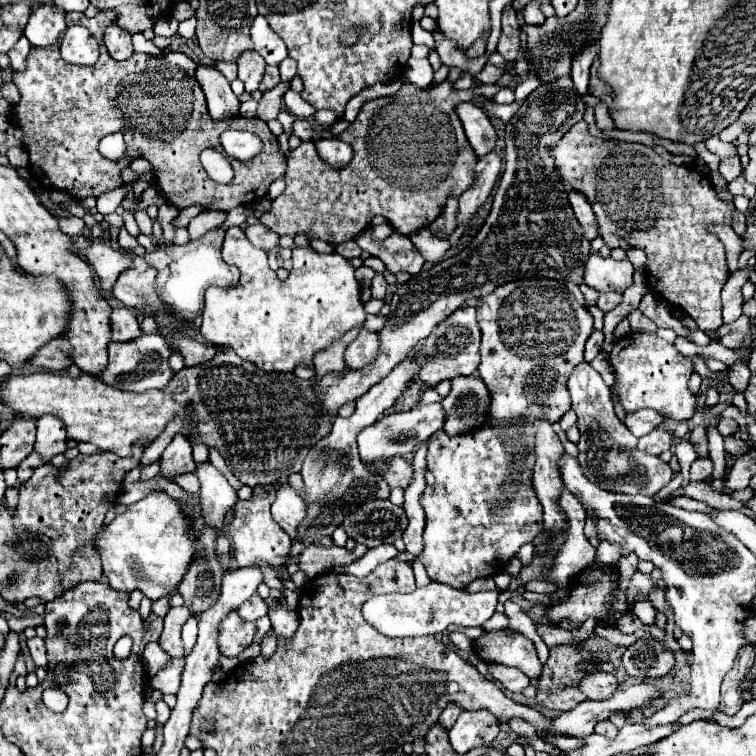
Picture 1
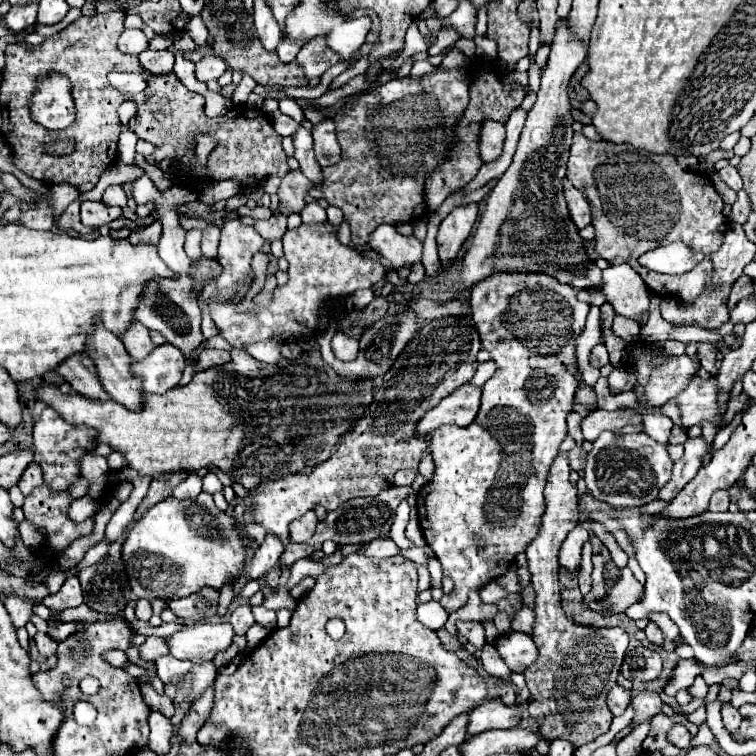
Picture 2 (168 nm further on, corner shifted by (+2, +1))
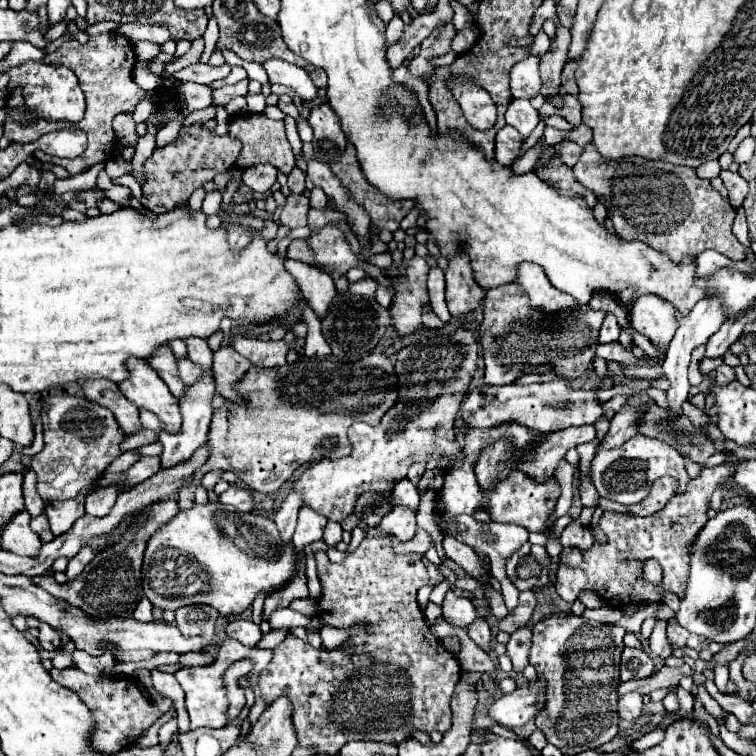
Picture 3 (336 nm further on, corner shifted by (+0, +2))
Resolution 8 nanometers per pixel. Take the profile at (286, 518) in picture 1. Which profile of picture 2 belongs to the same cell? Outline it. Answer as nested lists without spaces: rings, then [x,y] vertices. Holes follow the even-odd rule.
[[[313,510],[307,512],[303,518],[293,520],[289,524],[289,538],[291,538],[291,542],[307,542],[313,536],[317,524],[319,524],[319,518],[317,518],[317,514]]]

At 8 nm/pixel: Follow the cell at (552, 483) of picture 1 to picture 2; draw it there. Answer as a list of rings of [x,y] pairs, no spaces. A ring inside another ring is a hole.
[[[559,454],[553,460],[545,502],[547,510],[543,514],[543,524],[537,538],[527,546],[527,560],[531,570],[531,584],[535,588],[535,626],[531,632],[533,642],[539,648],[539,658],[525,668],[523,676],[527,680],[529,696],[529,716],[537,722],[541,736],[549,742],[561,738],[571,742],[575,748],[593,742],[597,736],[605,734],[611,726],[613,714],[607,708],[609,688],[617,682],[619,668],[629,644],[629,636],[623,628],[593,628],[581,626],[565,616],[561,608],[561,594],[557,584],[557,552],[567,538],[567,534],[577,526],[577,488],[569,480],[571,468],[567,454]]]

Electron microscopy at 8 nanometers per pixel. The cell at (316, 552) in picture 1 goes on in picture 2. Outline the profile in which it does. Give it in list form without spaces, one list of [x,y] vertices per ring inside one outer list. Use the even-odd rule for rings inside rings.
[[[387,534],[387,536],[377,536],[373,542],[369,542],[369,546],[361,548],[359,552],[367,554],[371,558],[391,558],[391,556],[395,556],[399,552],[399,548],[391,540],[391,536]]]

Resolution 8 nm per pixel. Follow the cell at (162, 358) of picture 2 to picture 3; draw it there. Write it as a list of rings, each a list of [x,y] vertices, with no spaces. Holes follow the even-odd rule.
[[[187,357],[185,359],[177,359],[177,371],[179,371],[179,379],[185,385],[191,385],[197,377],[199,377],[199,367],[195,367]]]

